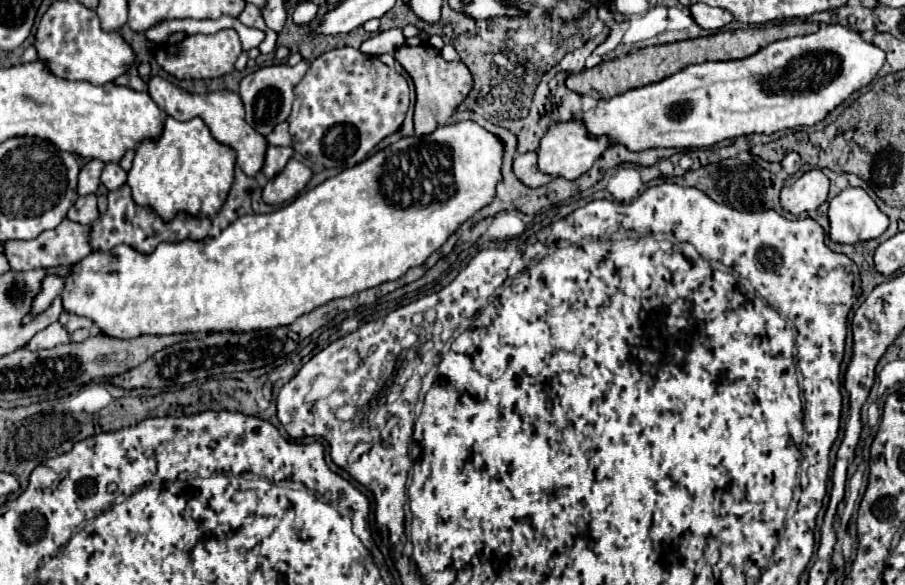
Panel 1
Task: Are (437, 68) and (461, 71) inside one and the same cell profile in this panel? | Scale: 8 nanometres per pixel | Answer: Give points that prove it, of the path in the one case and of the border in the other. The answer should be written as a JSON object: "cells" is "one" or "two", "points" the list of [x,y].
{"cells":"one","points":[[450,72]]}

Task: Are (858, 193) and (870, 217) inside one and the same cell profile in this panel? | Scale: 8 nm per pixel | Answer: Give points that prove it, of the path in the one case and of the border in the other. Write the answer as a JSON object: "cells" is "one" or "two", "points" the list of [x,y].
{"cells":"one","points":[[861,206]]}

